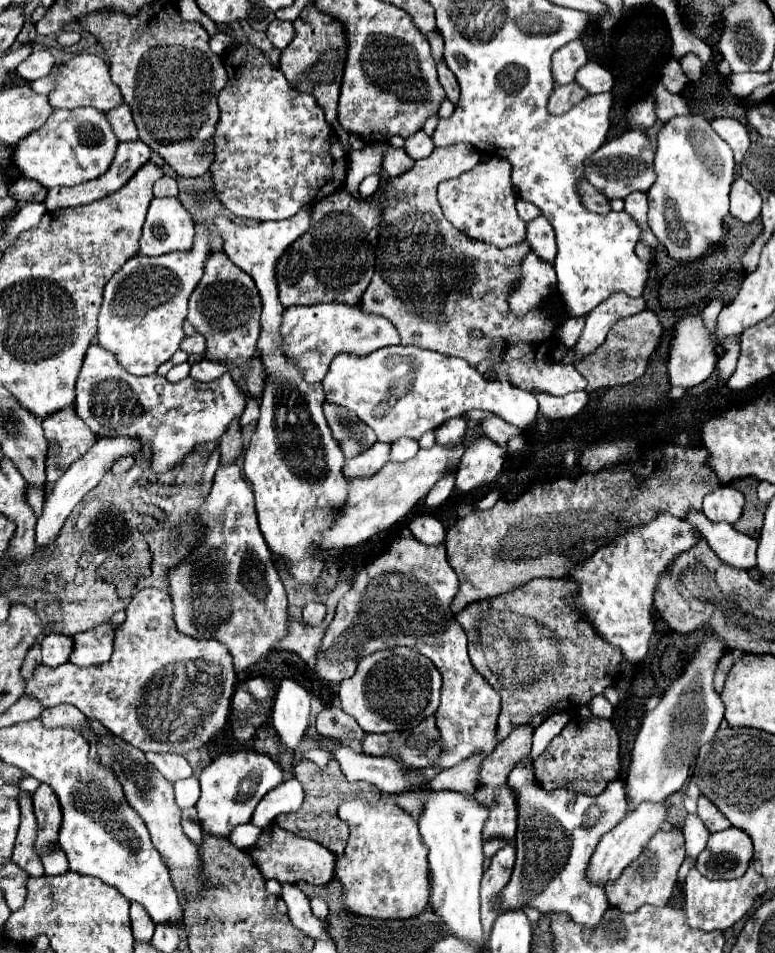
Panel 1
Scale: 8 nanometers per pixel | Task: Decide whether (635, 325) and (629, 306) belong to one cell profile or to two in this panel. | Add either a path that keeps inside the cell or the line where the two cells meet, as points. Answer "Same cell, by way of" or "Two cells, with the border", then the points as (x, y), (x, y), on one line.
Two cells, with the border (574, 364), (588, 358), (591, 353), (598, 350), (607, 338), (611, 327), (615, 326), (619, 319), (636, 315), (646, 308)

